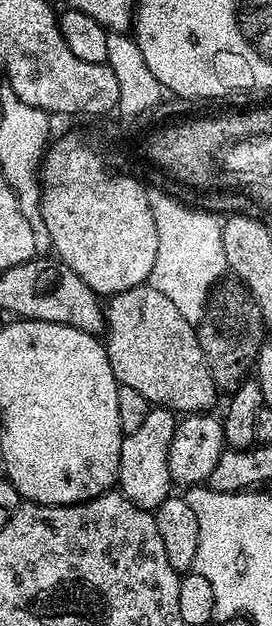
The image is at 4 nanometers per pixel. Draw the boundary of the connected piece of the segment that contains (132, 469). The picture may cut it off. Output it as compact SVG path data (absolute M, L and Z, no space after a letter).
M149 409L146 421L135 432L124 434L120 439L120 463L118 464L119 493L128 498L138 508L153 512L173 493L174 481L167 466L167 450L174 436L177 415L170 409Z

